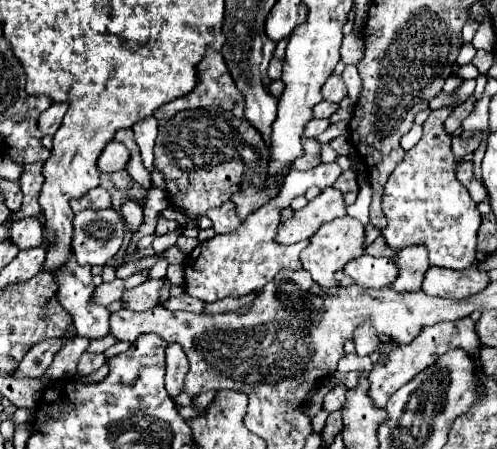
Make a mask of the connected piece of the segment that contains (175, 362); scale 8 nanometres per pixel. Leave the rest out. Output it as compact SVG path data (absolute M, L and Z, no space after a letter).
M179 343L167 345L167 373L165 373L165 389L171 397L183 391L183 379L189 371L187 355Z

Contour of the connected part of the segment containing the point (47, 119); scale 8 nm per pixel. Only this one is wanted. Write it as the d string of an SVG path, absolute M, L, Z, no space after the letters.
M53 103L47 111L41 113L41 117L39 117L39 131L43 135L55 135L55 131L61 127L65 111L67 111L65 103Z

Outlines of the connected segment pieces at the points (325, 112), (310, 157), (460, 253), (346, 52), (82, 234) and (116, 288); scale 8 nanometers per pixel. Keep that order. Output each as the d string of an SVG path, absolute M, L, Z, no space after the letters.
M321 101L321 103L317 103L317 107L313 107L313 117L315 117L315 119L329 119L337 109L339 109L337 103Z
M313 137L313 139L305 139L305 155L301 155L301 159L293 161L293 169L305 171L305 169L313 169L321 163L321 143Z
M453 109L431 111L429 119L423 123L421 141L407 151L403 163L385 183L383 213L387 217L387 227L381 235L391 249L425 245L431 265L467 269L477 263L477 229L481 225L481 215L469 191L455 179L457 159L451 155L451 135L443 129L443 121Z
M345 35L341 45L341 61L345 65L357 65L363 59L363 39L359 35Z
M81 211L73 219L73 255L81 265L107 265L113 261L123 245L125 223L123 217L113 211Z
M139 271L129 279L115 279L111 283L101 283L99 287L95 287L93 291L93 303L109 307L113 301L121 299L123 293L135 285L141 285L147 279L147 271Z

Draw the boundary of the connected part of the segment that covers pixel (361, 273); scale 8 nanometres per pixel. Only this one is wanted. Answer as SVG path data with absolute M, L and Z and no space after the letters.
M363 255L353 261L349 261L343 269L347 277L353 279L355 285L367 287L367 289L381 289L393 283L397 277L397 267L389 257L373 257Z

